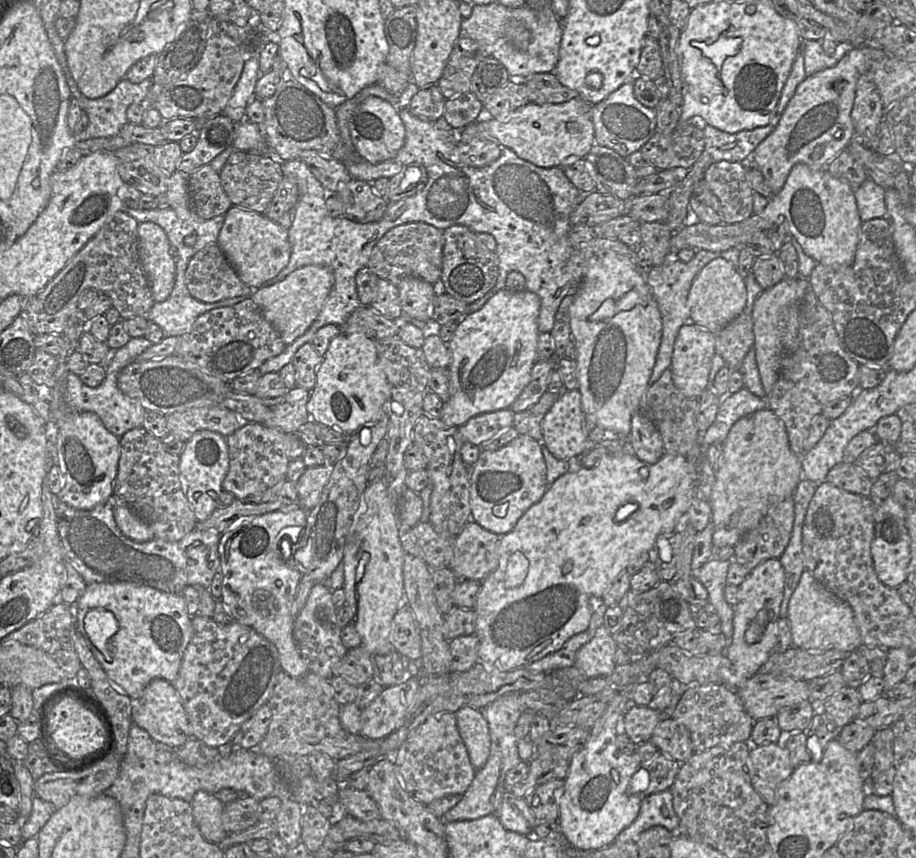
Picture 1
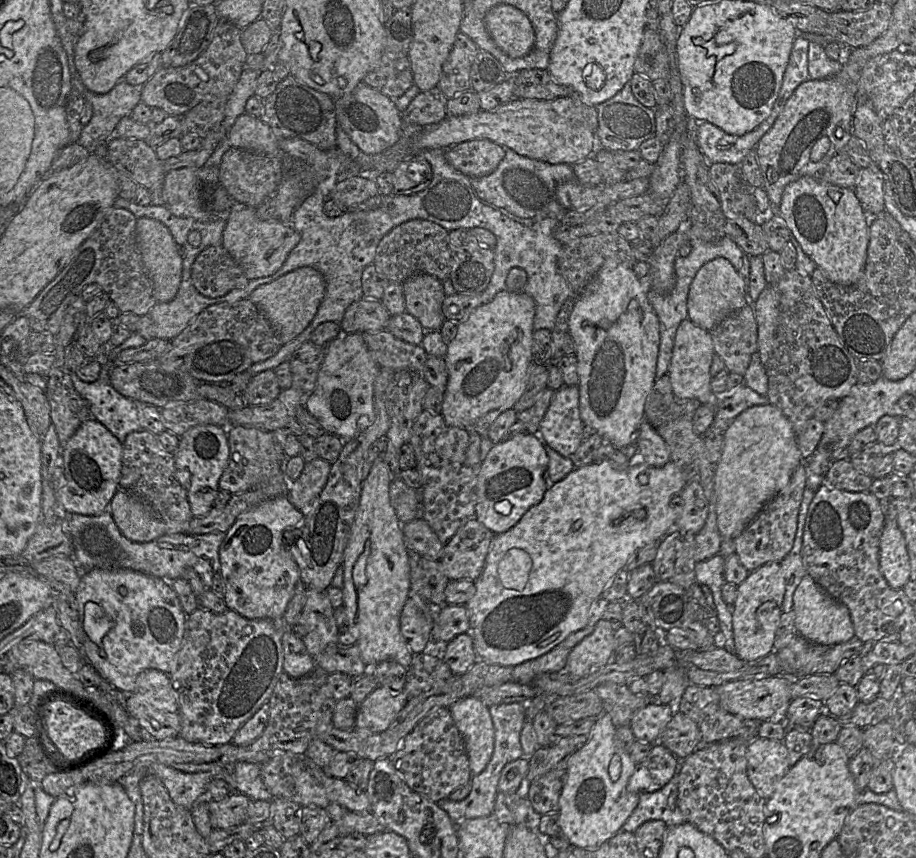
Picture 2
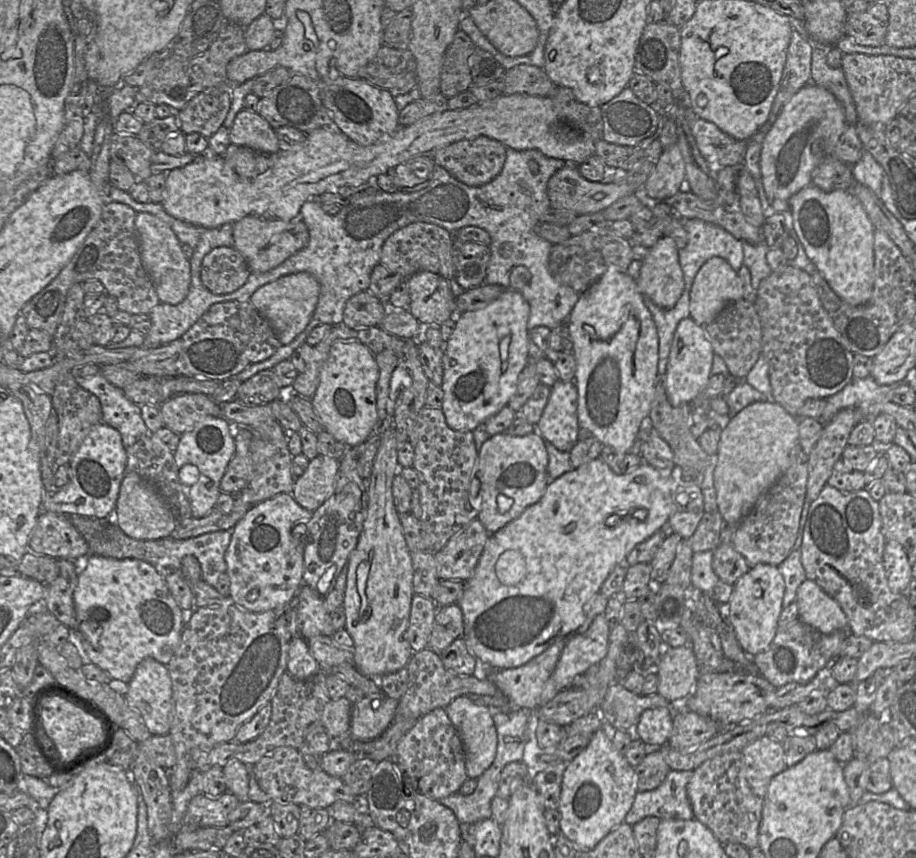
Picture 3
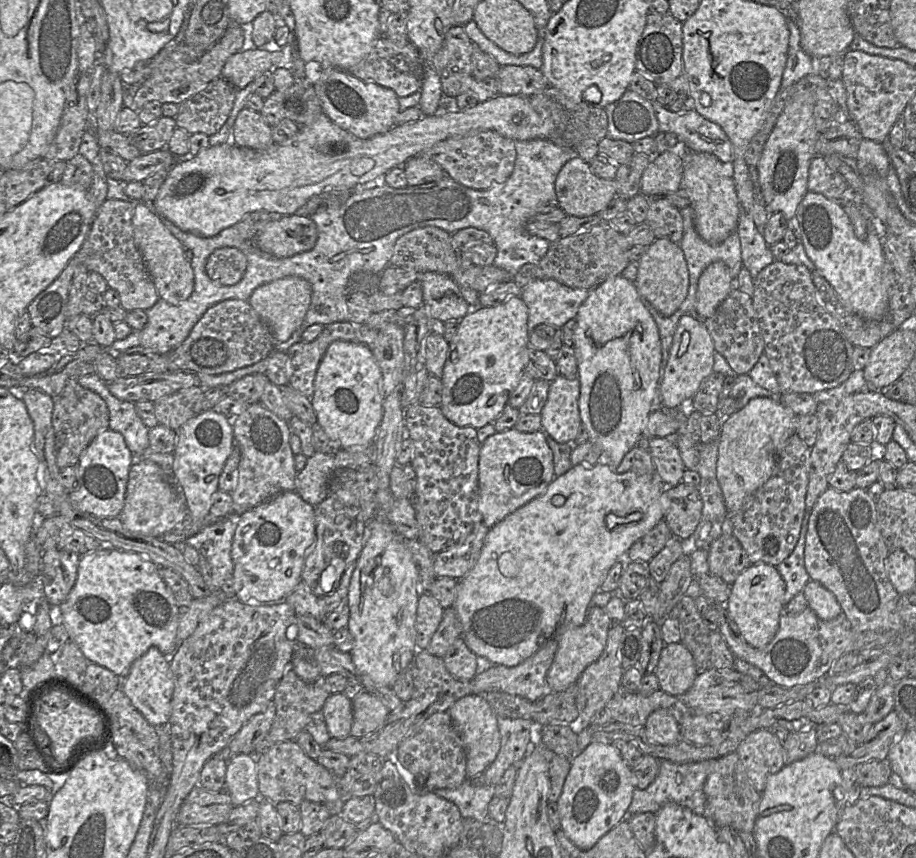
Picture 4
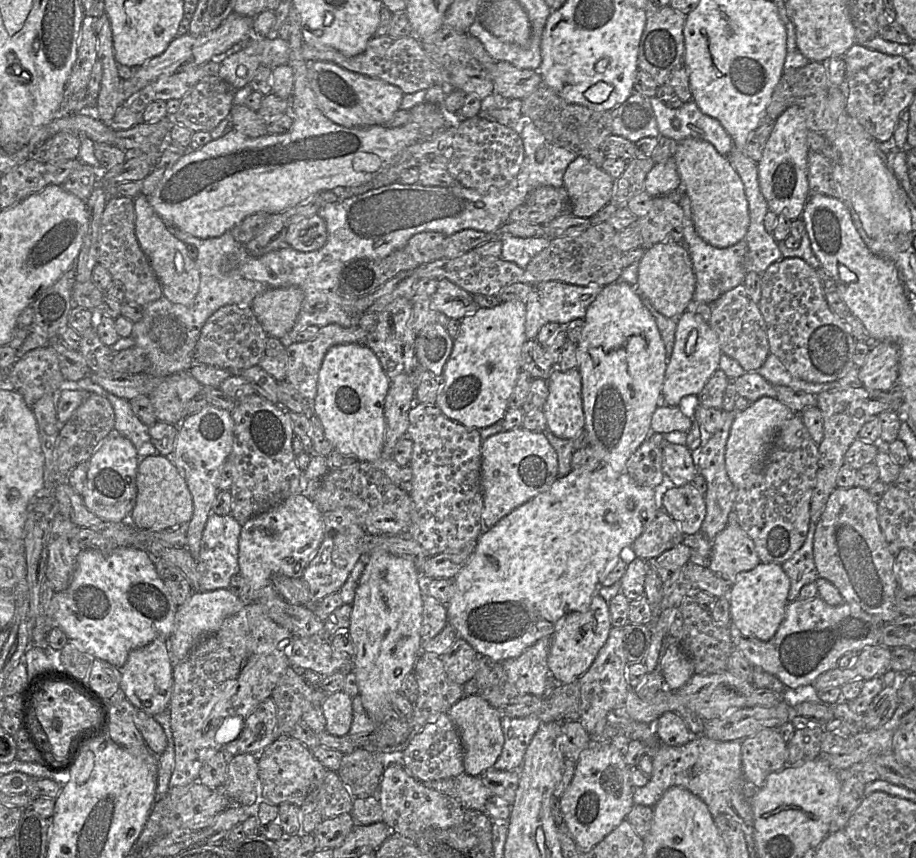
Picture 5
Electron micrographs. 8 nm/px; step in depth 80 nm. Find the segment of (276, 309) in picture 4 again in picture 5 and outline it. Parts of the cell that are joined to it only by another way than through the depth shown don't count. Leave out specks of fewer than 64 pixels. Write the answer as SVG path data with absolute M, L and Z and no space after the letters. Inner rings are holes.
M296 286L273 288L257 295L251 309L268 336L281 339L293 327L303 300L304 293Z

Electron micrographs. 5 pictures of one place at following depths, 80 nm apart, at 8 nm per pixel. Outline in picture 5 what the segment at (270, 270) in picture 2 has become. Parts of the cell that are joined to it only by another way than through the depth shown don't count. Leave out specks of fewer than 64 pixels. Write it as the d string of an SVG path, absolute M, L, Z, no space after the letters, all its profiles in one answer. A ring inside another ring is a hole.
M318 214L292 224L286 234L286 247L300 252L320 249L327 241L325 221Z

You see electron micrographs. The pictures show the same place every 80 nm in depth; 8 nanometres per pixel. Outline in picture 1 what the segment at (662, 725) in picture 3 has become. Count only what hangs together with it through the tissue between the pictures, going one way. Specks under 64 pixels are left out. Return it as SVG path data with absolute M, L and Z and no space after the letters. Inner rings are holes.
M670 704L665 710L657 711L649 706L632 705L622 717L621 730L636 745L650 741L658 722L671 718L675 708L676 706Z

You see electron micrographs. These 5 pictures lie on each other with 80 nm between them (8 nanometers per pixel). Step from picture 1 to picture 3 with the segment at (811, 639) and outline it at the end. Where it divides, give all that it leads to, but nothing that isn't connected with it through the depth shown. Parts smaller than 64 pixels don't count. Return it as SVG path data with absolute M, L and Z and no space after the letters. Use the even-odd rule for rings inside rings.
M806 579L798 587L795 601L799 619L805 624L824 634L848 630L848 619L839 603L814 581Z

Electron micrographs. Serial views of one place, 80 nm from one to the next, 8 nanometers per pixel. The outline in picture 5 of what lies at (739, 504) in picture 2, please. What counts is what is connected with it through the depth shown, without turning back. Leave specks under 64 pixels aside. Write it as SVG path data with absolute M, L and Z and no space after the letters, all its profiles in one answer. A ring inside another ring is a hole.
M762 397L738 413L732 423L725 449L725 467L735 488L743 487L747 473L759 473L784 423L795 414L777 399Z

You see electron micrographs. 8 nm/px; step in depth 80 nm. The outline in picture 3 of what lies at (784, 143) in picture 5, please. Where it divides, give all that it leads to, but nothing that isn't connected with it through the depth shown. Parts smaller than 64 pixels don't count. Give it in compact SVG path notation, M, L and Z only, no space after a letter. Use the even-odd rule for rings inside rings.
M814 82L804 85L786 102L764 138L760 155L762 184L776 212L790 211L790 197L811 184L815 167L832 153L847 125L843 108L835 96ZM817 139L824 140L824 151L813 154L811 146Z

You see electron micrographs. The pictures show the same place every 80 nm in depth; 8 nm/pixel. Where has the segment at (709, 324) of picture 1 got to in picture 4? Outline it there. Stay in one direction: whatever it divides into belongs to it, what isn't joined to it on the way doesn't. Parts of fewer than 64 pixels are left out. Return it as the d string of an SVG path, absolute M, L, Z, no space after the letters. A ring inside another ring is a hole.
M722 261L708 265L698 280L695 314L702 320L711 317L735 288L728 266Z

